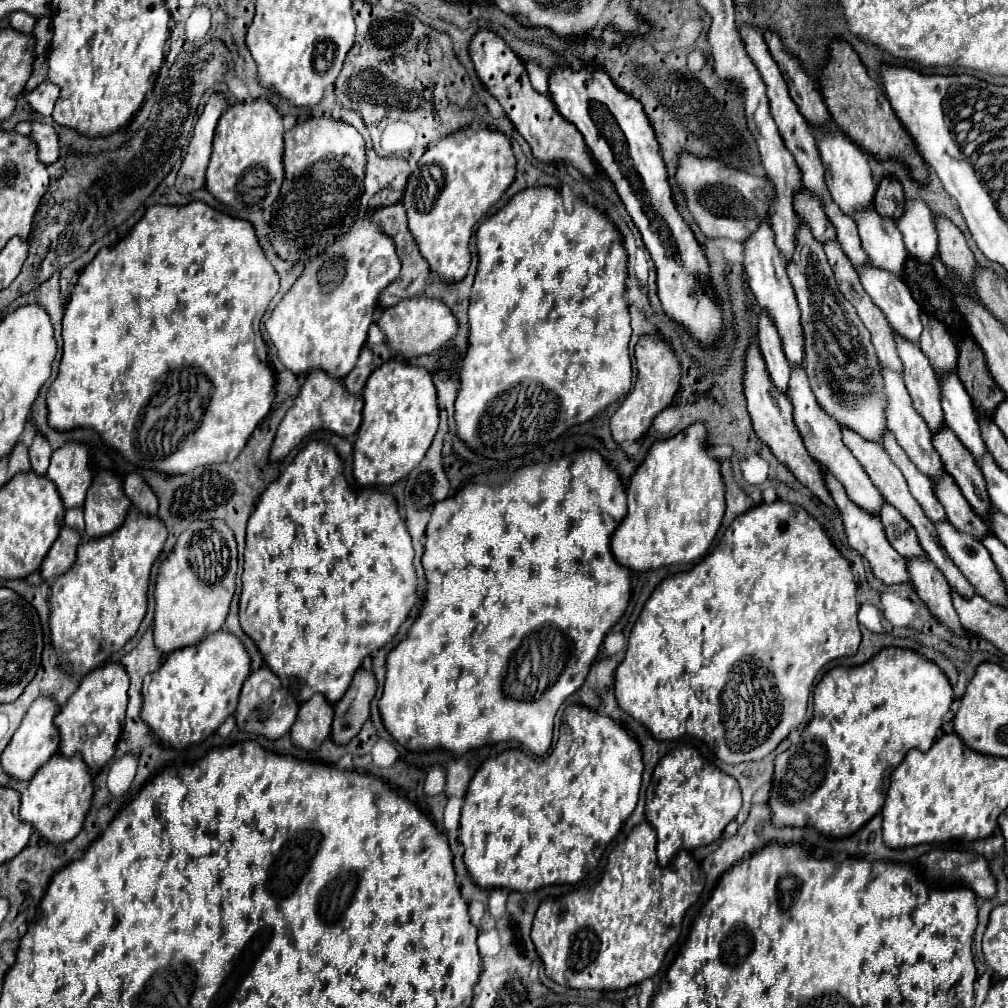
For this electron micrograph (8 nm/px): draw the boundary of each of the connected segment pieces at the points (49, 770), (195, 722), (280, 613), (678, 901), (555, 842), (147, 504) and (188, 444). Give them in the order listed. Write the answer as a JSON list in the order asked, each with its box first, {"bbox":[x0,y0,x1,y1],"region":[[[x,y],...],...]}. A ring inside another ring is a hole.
[{"bbox":[21,753,93,845],"region":[[[55,753],[45,767],[41,767],[21,793],[21,819],[29,821],[41,837],[59,845],[77,837],[85,815],[93,801],[93,775],[83,757],[63,757]]]},{"bbox":[143,631,251,749],"region":[[[217,631],[199,645],[171,653],[157,673],[143,681],[143,721],[153,733],[179,749],[207,739],[229,715],[235,713],[251,659],[243,643],[229,631]]]},{"bbox":[239,441,419,703],"region":[[[311,441],[297,453],[293,463],[281,473],[281,477],[265,489],[263,497],[257,503],[255,513],[251,515],[251,521],[247,523],[247,547],[245,547],[245,565],[243,565],[243,577],[241,577],[243,591],[239,597],[239,621],[241,621],[243,631],[259,647],[265,663],[273,669],[273,673],[277,673],[281,679],[297,677],[297,685],[301,693],[295,693],[295,697],[299,703],[307,701],[315,693],[325,695],[329,703],[339,701],[339,697],[343,697],[343,693],[347,691],[347,685],[351,685],[351,677],[361,667],[363,659],[369,657],[373,651],[381,649],[385,643],[393,641],[399,627],[409,617],[411,609],[415,607],[419,599],[417,573],[413,567],[413,545],[411,545],[411,537],[407,533],[405,521],[399,515],[397,501],[387,493],[361,493],[355,497],[355,507],[351,507],[351,503],[347,503],[349,493],[351,489],[343,475],[343,461],[337,455],[337,451],[325,441]]]},{"bbox":[531,821,705,989],"region":[[[643,821],[627,835],[625,843],[617,845],[595,885],[577,889],[559,899],[545,899],[533,919],[531,939],[545,965],[545,975],[563,987],[573,989],[627,989],[653,977],[667,953],[679,939],[681,921],[691,903],[697,901],[705,885],[703,871],[689,851],[681,851],[667,867],[661,867],[655,857],[655,831]]]},{"bbox":[461,705,643,891],"region":[[[569,705],[565,709],[565,721],[561,725],[559,731],[559,741],[553,749],[553,753],[543,761],[533,761],[529,759],[523,751],[519,749],[509,749],[499,753],[495,759],[485,761],[477,773],[473,775],[467,795],[465,795],[465,805],[461,809],[461,843],[465,847],[465,865],[467,871],[471,875],[471,879],[479,885],[479,887],[507,887],[507,889],[515,889],[515,891],[533,891],[545,885],[555,885],[555,883],[577,883],[579,879],[585,877],[585,873],[589,869],[593,869],[597,865],[597,861],[601,859],[605,847],[611,843],[611,839],[617,835],[617,831],[621,829],[623,821],[633,813],[637,799],[639,799],[639,789],[641,789],[641,773],[643,773],[643,751],[639,747],[639,743],[629,737],[629,733],[617,725],[611,717],[593,713],[593,709],[583,707],[583,705]]]},{"bbox":[125,473,159,515],"region":[[[129,473],[125,477],[125,493],[127,493],[127,497],[131,499],[131,503],[139,511],[149,513],[149,515],[157,513],[159,501],[155,497],[155,491],[147,485],[147,481],[139,473]]]},{"bbox":[47,201,279,475],"region":[[[191,201],[183,207],[149,207],[143,219],[131,229],[129,237],[121,239],[117,245],[103,247],[95,255],[95,259],[83,269],[77,285],[71,291],[71,299],[65,305],[63,317],[63,357],[59,363],[57,379],[47,391],[49,425],[59,431],[67,431],[73,427],[91,427],[103,437],[107,445],[117,449],[127,461],[145,463],[147,467],[169,475],[189,473],[201,465],[235,461],[237,455],[245,449],[255,427],[269,413],[271,403],[275,399],[275,373],[269,365],[267,345],[259,333],[259,323],[269,301],[275,297],[277,291],[279,275],[265,257],[265,251],[255,235],[253,223],[215,211],[203,201]]]}]

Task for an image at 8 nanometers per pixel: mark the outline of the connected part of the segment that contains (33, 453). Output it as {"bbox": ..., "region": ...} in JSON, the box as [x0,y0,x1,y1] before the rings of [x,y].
{"bbox":[29,429,53,475],"region":[[[35,429],[35,437],[33,437],[33,445],[29,447],[29,461],[31,461],[31,467],[35,473],[39,475],[45,475],[47,467],[49,467],[49,457],[51,457],[53,449],[51,445],[47,443],[47,439]]]}

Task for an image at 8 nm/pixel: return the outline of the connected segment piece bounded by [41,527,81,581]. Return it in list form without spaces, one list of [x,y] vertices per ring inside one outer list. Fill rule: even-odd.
[[[63,527],[57,541],[49,549],[49,553],[41,565],[41,577],[45,581],[53,581],[61,573],[65,573],[75,561],[75,553],[77,553],[79,543],[81,543],[81,533],[77,529]]]

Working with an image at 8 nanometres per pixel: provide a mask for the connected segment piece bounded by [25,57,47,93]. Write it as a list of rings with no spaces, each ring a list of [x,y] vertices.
[[[37,57],[37,59],[35,59],[35,65],[33,65],[33,75],[31,75],[31,79],[27,81],[25,91],[29,93],[29,91],[35,89],[37,85],[41,85],[45,79],[47,79],[47,59],[45,59],[45,57]]]

